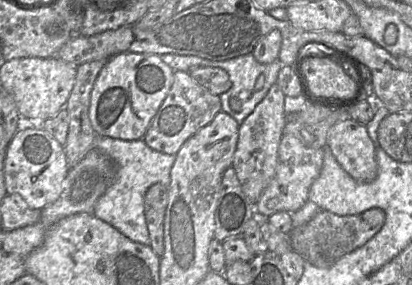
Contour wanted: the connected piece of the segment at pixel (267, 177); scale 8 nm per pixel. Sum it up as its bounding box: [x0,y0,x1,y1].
[231,83,287,204]

